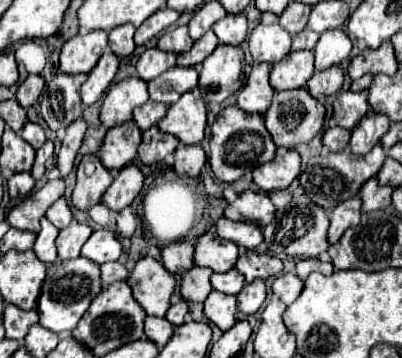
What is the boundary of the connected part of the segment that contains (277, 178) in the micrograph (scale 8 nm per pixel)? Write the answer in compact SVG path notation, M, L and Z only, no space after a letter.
M296 151L278 153L274 159L252 171L254 183L262 191L286 189L300 175L300 155Z

